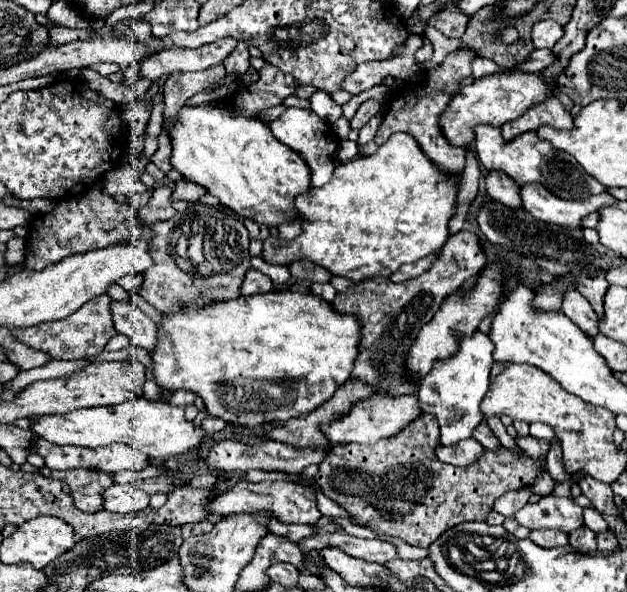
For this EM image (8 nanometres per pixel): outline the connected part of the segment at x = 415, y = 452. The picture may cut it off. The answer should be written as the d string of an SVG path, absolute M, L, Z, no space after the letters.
M424 413L408 427L404 427L400 435L384 439L372 447L364 447L358 443L332 445L324 461L318 465L320 471L314 477L314 481L324 495L340 503L340 507L344 507L352 515L352 519L356 519L356 525L368 523L368 529L372 529L378 535L400 537L402 541L414 547L428 547L430 543L434 543L434 539L438 539L438 535L442 535L446 529L458 523L486 521L488 513L494 507L494 501L500 495L520 487L528 487L544 467L544 463L536 463L528 455L520 457L504 447L498 453L484 451L482 457L468 467L452 467L436 457L434 451L438 445L440 445L440 427L436 423L436 417Z

